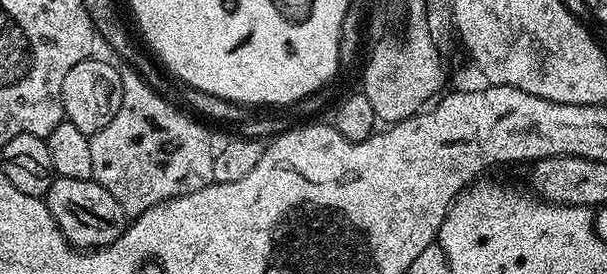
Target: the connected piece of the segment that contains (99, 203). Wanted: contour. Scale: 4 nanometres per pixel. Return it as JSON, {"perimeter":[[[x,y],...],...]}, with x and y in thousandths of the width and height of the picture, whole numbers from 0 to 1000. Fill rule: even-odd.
{"perimeter":[[[92,646],[91,668],[74,712],[74,734],[87,803],[97,821],[110,880],[133,912],[155,912],[189,883],[213,810],[199,745],[166,672],[152,657]]]}

